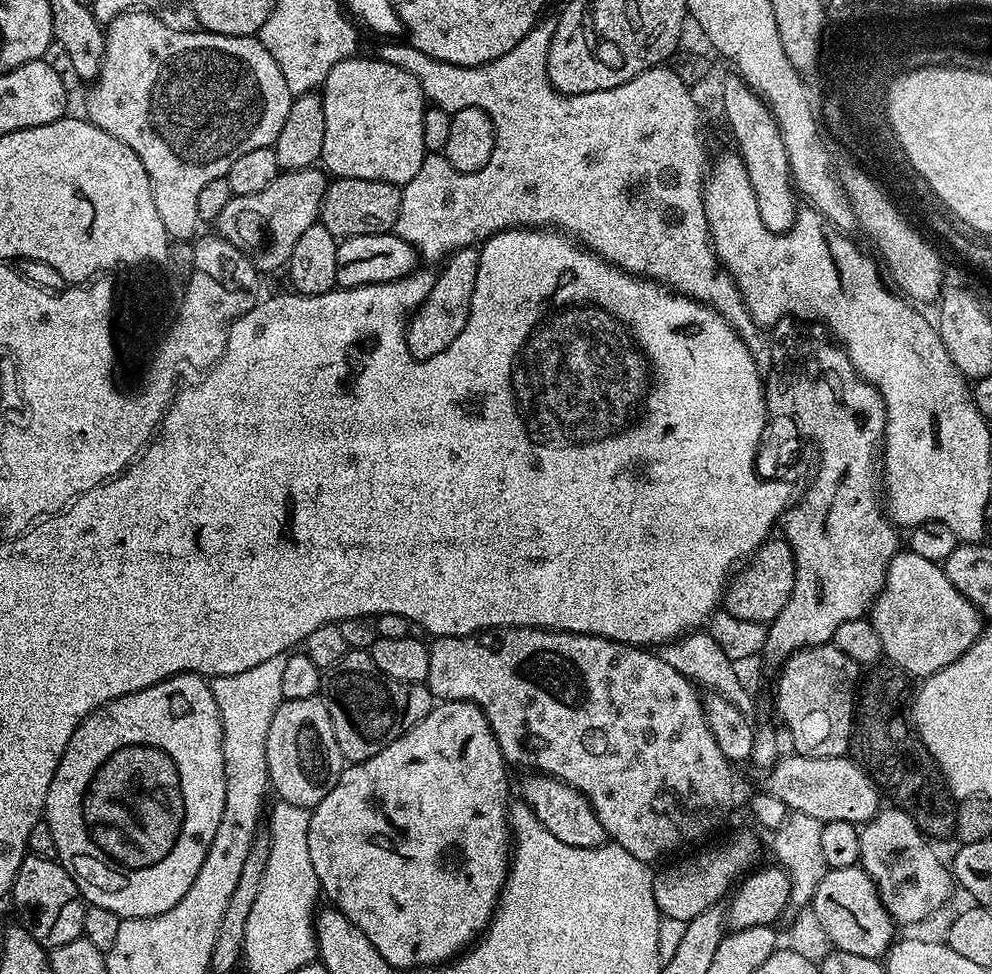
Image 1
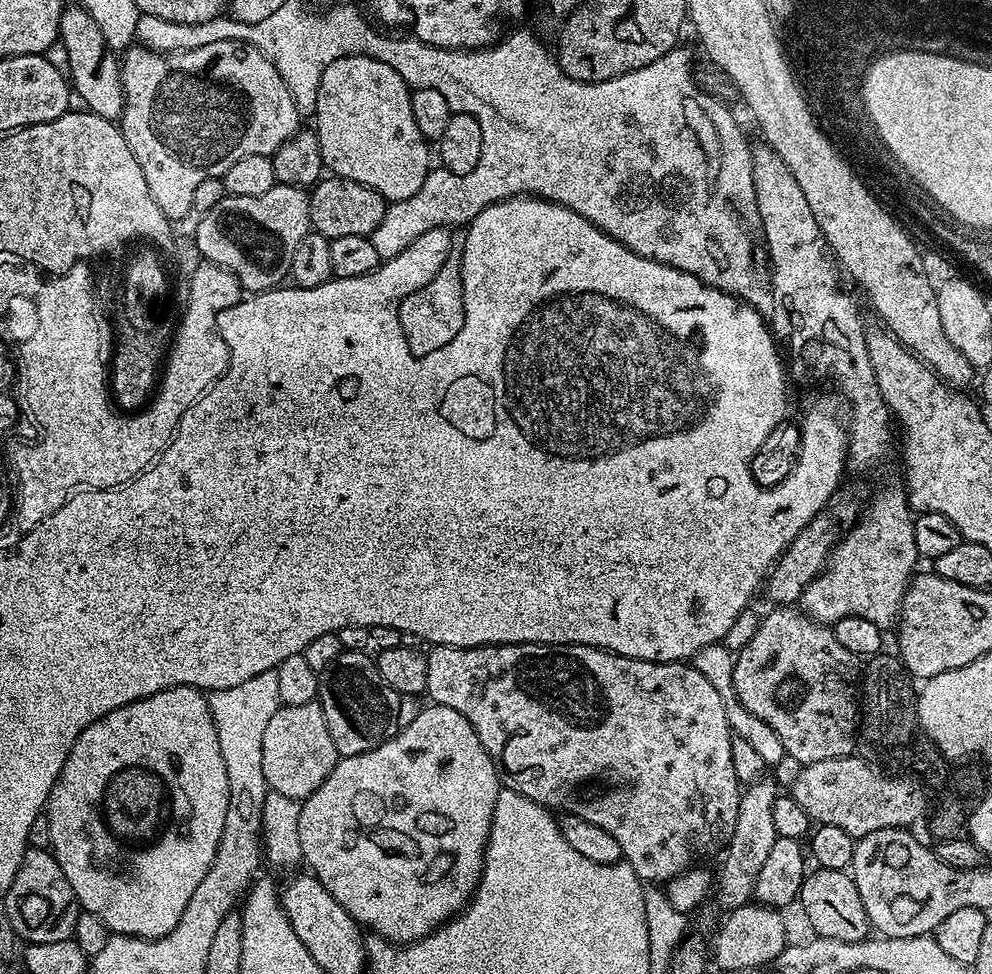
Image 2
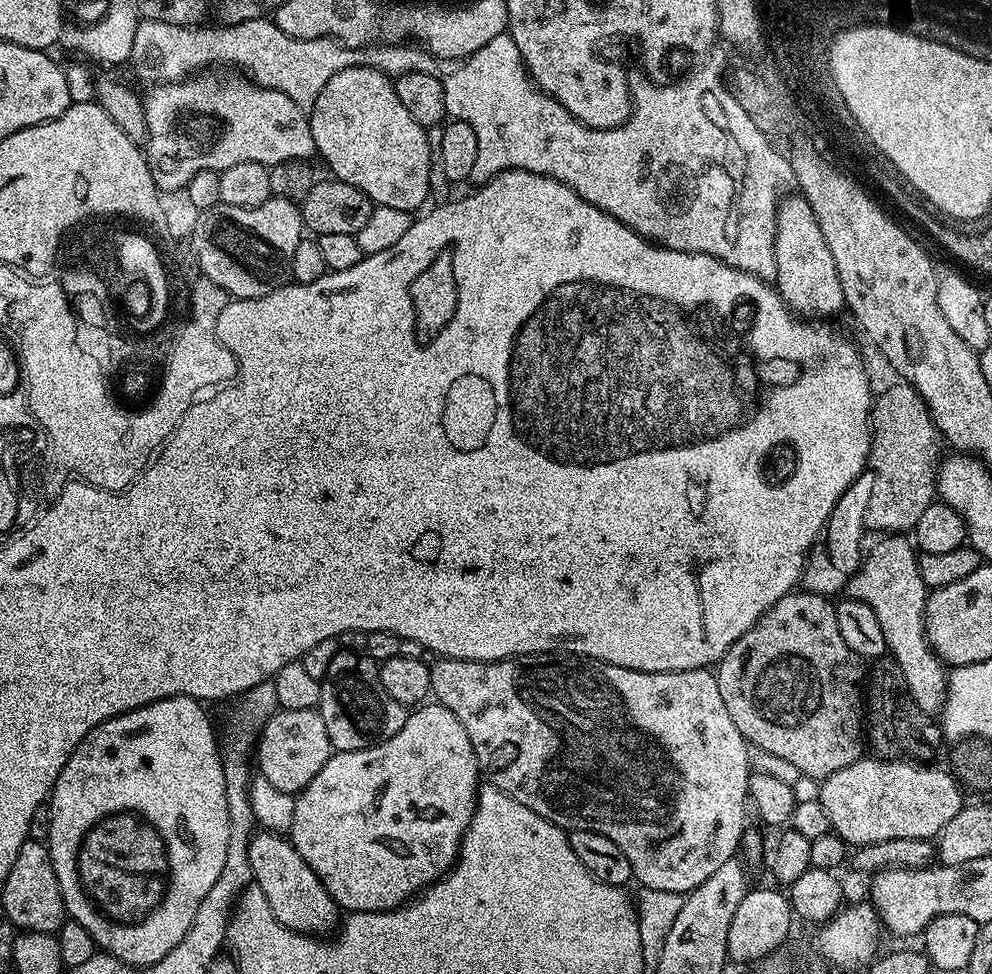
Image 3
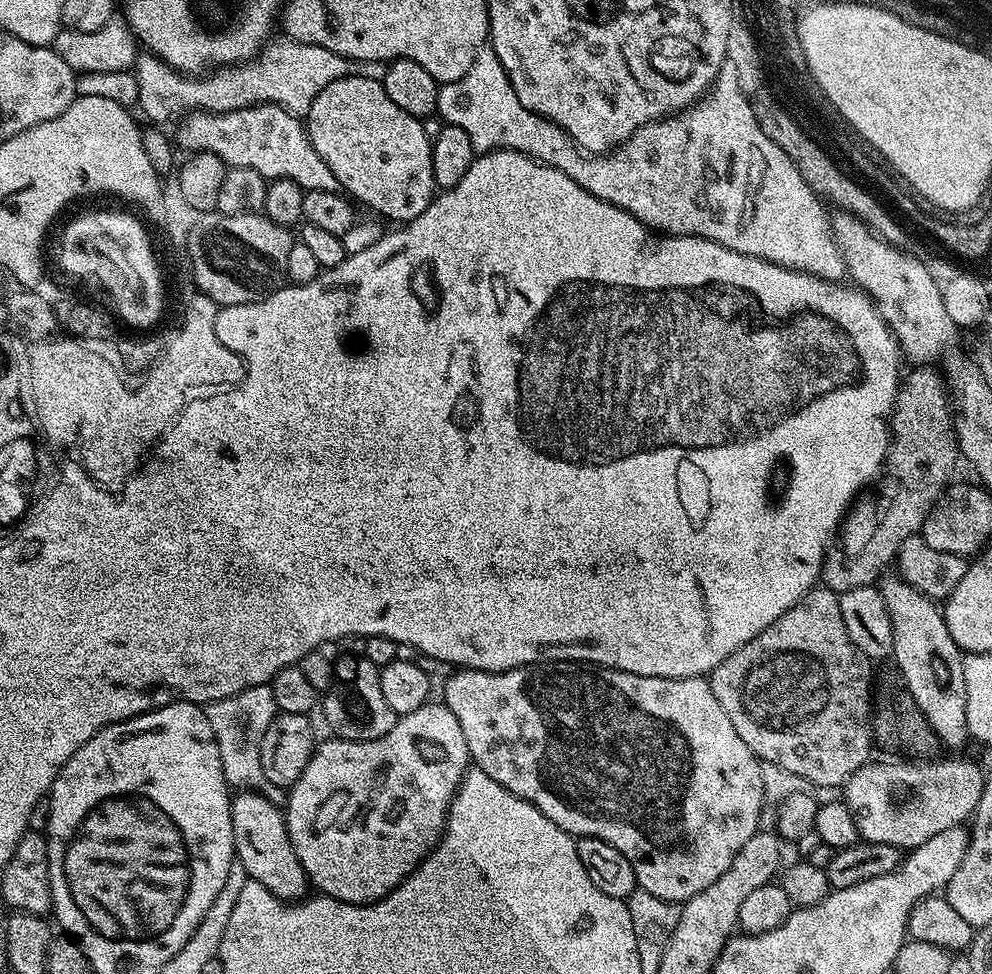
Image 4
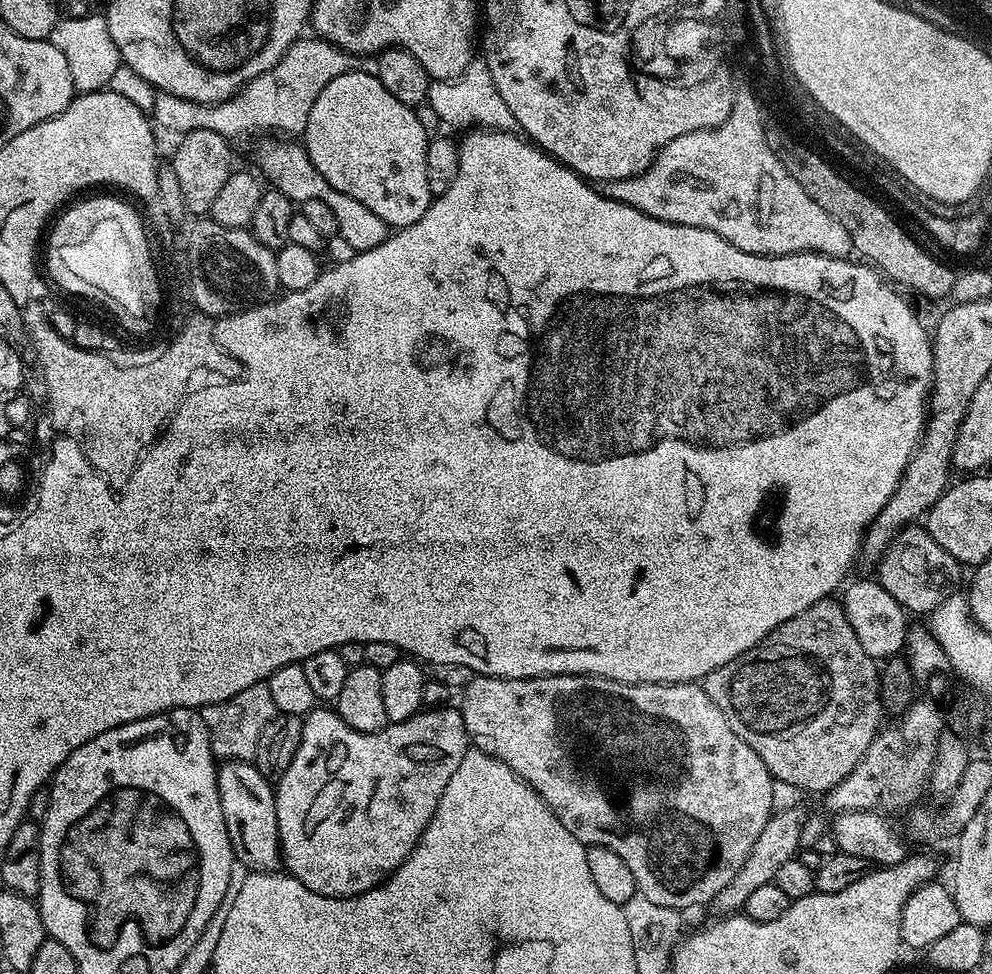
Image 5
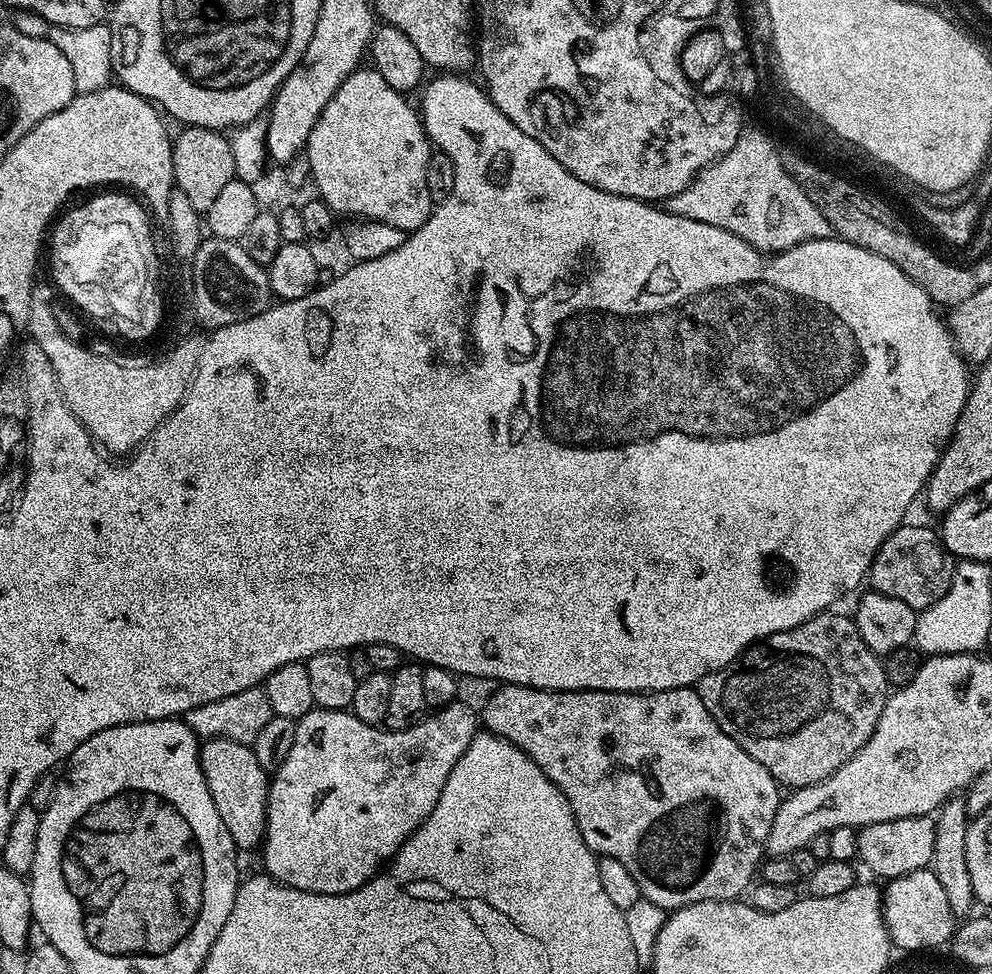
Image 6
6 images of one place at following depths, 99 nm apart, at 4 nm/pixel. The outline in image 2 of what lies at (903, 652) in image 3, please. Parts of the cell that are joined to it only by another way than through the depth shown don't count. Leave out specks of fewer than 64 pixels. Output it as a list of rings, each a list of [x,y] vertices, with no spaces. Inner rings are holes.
[[[884,488],[872,496],[868,509],[857,515],[856,523],[851,525],[841,535],[837,545],[832,549],[828,563],[824,565],[823,572],[814,577],[810,586],[800,595],[799,607],[820,624],[834,626],[842,618],[866,618],[866,622],[874,622],[882,630],[895,625],[900,619],[900,607],[904,595],[917,571],[916,547],[914,546],[914,513],[908,504],[907,491],[895,492],[892,488]]]

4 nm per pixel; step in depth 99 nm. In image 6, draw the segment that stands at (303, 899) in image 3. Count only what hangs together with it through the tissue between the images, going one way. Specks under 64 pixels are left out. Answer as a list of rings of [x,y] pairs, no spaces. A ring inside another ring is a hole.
[[[214,736],[201,743],[200,765],[206,778],[206,786],[210,790],[210,798],[214,798],[214,806],[218,809],[226,830],[230,830],[230,838],[237,849],[259,849],[264,838],[268,813],[270,776],[258,762],[255,751],[242,742]]]

